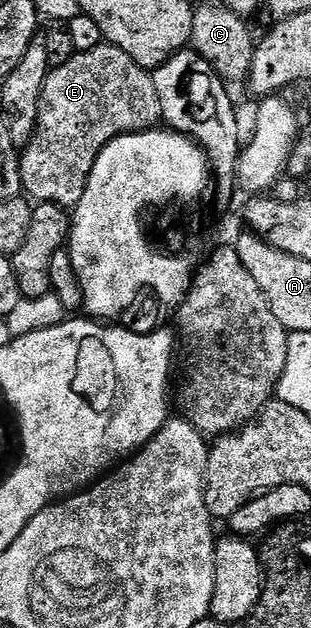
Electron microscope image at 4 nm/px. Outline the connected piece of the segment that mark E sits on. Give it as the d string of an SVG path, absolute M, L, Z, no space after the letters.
M102 44L82 54L74 53L72 57L62 66L54 65L45 77L39 100L37 127L33 138L19 154L24 193L34 203L53 203L64 208L76 207L99 152L112 138L154 129L162 121L161 105L152 73L137 66L135 60L127 56L127 52L117 46Z

